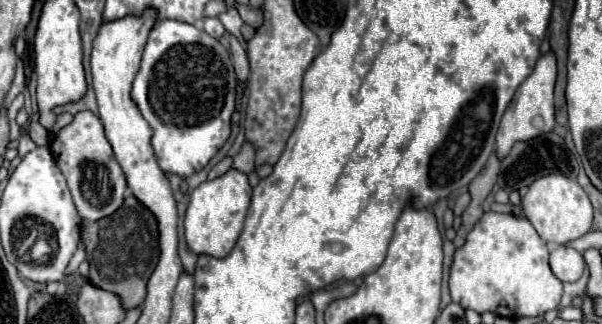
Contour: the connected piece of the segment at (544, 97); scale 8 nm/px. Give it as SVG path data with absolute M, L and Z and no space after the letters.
M547 52L543 54L529 78L517 88L517 94L513 96L513 102L507 106L499 132L497 132L497 146L495 154L499 160L509 154L511 146L515 142L527 142L529 138L537 138L541 134L547 134L555 126L555 110L553 110L553 86L555 86L555 76L557 76L557 66L555 66L555 54Z

